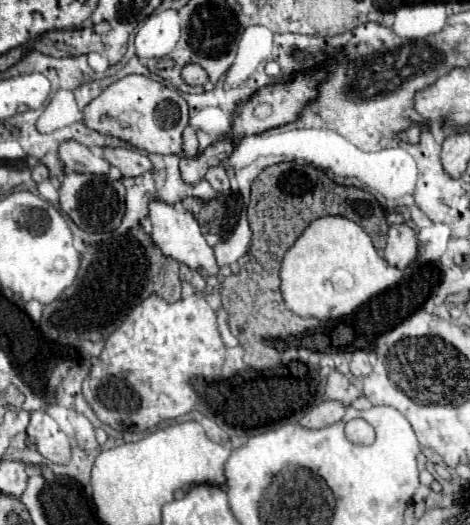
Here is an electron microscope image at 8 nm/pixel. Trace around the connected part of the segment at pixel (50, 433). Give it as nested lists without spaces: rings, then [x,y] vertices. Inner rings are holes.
[[[34,412],[28,424],[28,440],[36,450],[54,464],[68,464],[70,460],[70,440],[46,412]]]

